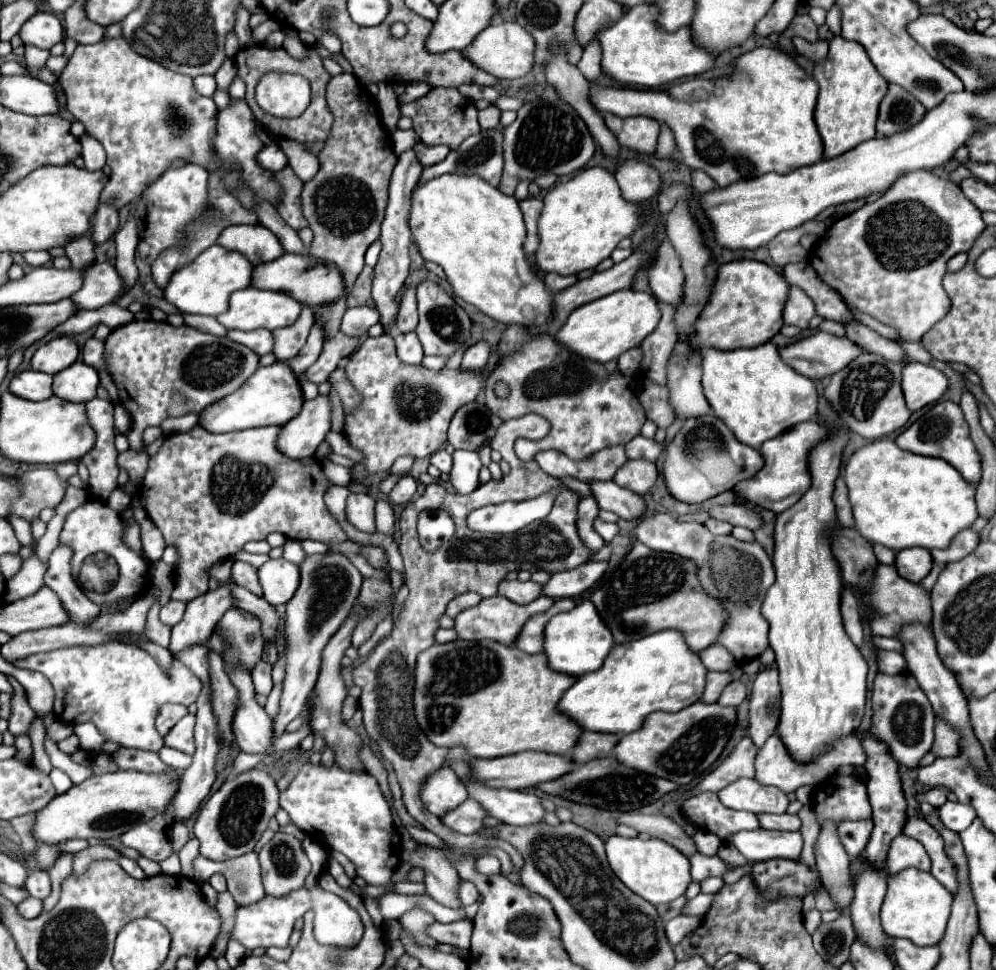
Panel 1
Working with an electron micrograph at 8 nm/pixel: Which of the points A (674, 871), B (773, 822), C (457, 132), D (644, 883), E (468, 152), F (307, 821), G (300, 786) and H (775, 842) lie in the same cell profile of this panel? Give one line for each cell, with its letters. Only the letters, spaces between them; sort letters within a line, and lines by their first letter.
A D
B
C
E
F G
H

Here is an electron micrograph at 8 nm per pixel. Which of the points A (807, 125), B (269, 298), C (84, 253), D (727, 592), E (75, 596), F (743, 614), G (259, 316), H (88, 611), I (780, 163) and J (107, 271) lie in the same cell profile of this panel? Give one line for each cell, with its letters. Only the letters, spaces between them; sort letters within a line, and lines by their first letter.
A I
B G
C
D F
E H
J

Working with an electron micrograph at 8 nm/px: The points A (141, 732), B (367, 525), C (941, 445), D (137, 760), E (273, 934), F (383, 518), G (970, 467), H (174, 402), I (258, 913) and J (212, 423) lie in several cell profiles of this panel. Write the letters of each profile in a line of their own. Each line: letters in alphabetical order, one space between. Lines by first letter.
A
B
C G
D
E I
F
H
J

